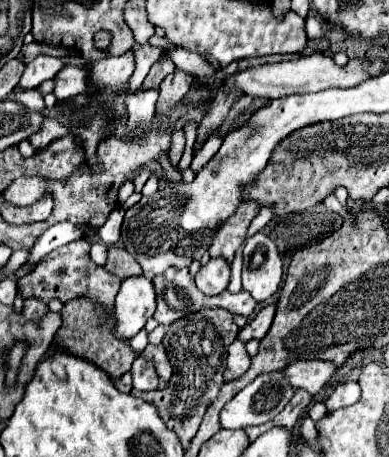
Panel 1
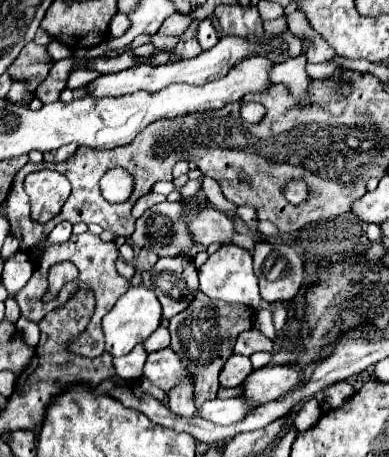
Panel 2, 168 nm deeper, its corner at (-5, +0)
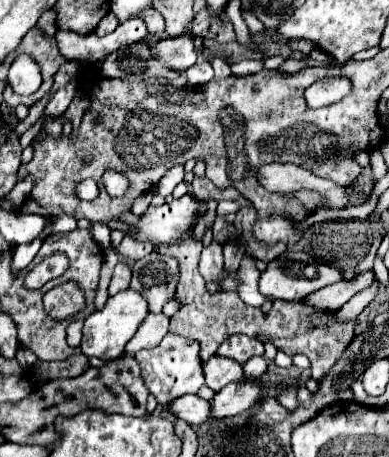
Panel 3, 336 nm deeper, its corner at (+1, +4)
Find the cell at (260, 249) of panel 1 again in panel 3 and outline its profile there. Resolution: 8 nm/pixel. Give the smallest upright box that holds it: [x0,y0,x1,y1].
[260,253,344,301]

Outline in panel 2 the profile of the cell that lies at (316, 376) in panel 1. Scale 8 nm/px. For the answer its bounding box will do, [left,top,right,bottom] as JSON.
[244,365,300,403]

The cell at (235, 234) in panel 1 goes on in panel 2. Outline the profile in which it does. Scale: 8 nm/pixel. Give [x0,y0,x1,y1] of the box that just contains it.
[190,205,238,247]

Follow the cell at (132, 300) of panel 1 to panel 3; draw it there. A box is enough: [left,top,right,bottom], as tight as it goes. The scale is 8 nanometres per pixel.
[80,289,148,361]

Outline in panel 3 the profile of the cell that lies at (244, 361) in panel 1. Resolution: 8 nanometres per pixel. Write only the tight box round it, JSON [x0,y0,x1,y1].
[204,355,244,391]

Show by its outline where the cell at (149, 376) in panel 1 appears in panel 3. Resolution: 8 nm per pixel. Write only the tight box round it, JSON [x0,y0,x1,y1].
[134,333,204,405]

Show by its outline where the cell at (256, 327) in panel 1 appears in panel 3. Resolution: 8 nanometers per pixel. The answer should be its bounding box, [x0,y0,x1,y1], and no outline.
[216,335,264,365]

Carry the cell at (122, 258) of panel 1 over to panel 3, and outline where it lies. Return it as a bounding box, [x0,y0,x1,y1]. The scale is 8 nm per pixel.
[114,235,154,261]

